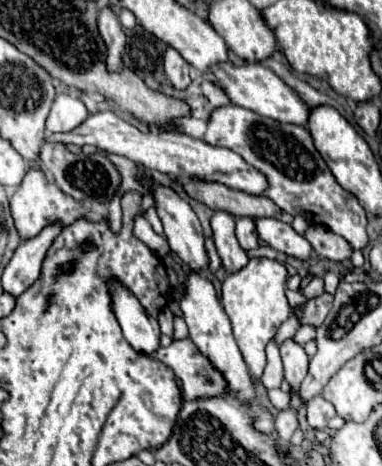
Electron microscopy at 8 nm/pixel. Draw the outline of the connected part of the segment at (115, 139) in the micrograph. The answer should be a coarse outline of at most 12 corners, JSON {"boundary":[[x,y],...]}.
{"boundary":[[91,113],[45,141],[95,145],[173,177],[263,195],[267,177],[229,149]]}

